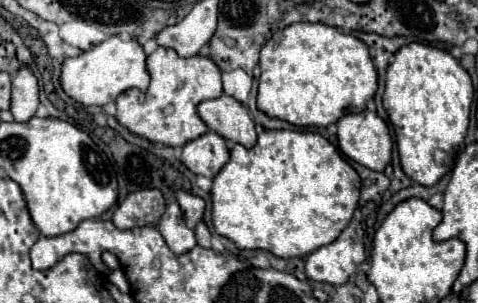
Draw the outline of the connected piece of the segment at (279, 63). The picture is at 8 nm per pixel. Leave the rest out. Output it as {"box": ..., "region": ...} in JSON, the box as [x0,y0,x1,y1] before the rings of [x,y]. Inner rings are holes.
{"box":[257,22,377,128],"region":[[[299,22],[277,30],[261,48],[257,108],[293,126],[325,128],[345,114],[363,112],[377,92],[377,72],[369,48],[327,24]]]}

